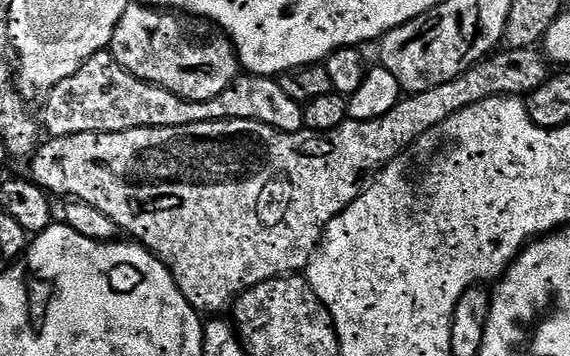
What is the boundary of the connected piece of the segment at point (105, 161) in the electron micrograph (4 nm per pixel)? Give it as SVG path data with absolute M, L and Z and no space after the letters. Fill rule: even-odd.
M505 48L504 53L496 53L493 57L485 59L481 65L477 63L469 64L468 70L454 79L450 83L442 83L438 87L430 87L430 91L422 91L411 95L401 96L396 106L382 118L374 118L369 121L353 121L351 119L343 121L338 127L331 129L329 133L318 133L315 131L301 131L299 133L283 133L266 123L257 121L247 121L246 119L230 119L229 121L203 121L202 123L190 123L186 127L162 127L161 129L131 129L130 131L118 131L117 133L79 133L69 137L52 137L45 140L36 150L31 158L32 173L31 180L35 181L41 189L49 194L65 193L68 199L85 201L90 207L98 207L110 220L115 222L119 230L129 229L133 233L135 240L150 252L156 254L161 261L167 265L172 276L175 277L182 295L196 308L201 315L220 315L223 309L231 310L235 306L236 298L245 293L248 289L253 289L258 283L266 283L275 277L286 277L299 274L307 270L312 263L312 257L316 253L316 248L320 245L320 240L324 238L326 227L330 219L334 219L344 210L347 205L354 203L364 194L365 189L372 184L373 180L379 177L382 170L393 164L397 160L403 149L408 149L419 137L427 135L431 129L439 130L445 121L449 121L458 111L478 103L482 99L491 97L518 97L532 93L538 87L547 83L550 76L550 62L539 48L531 49L509 49Z

